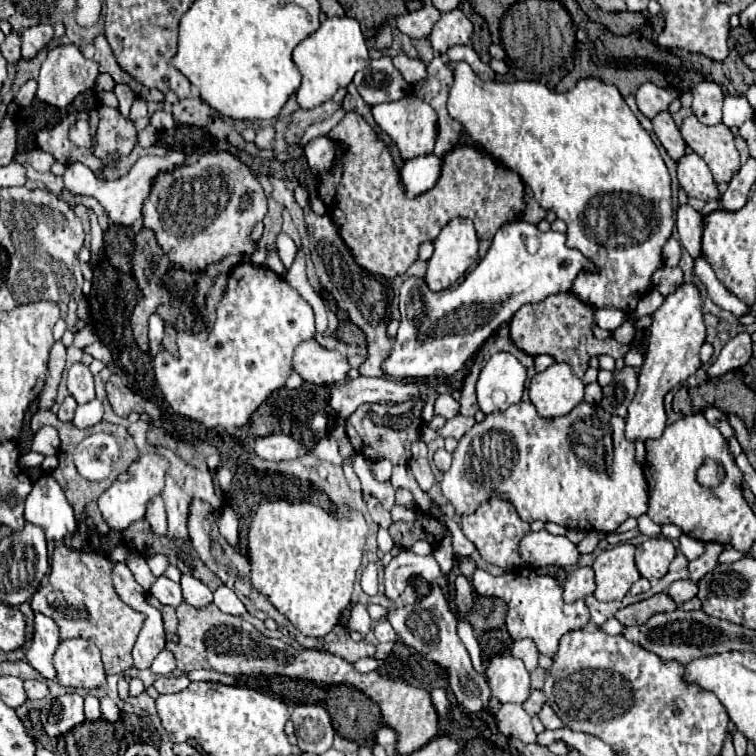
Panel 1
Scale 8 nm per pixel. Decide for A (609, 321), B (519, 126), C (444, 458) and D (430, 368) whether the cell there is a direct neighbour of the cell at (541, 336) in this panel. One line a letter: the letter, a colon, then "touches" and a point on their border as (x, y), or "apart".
A: touches (594, 315)
B: touches (584, 301)
C: apart
D: touches (538, 302)

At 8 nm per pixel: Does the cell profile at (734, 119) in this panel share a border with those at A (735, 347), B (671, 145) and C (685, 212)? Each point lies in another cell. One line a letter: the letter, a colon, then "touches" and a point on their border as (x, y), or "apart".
A: apart
B: apart
C: apart

